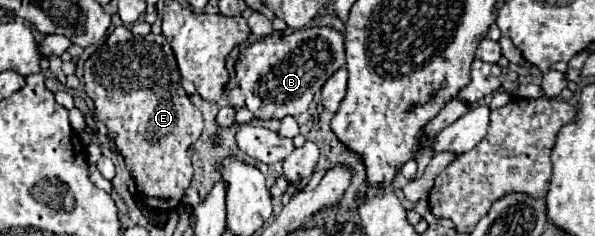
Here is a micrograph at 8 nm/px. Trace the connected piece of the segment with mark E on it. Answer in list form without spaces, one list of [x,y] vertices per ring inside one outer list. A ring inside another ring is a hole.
[[[126,26],[114,28],[114,32],[106,38],[106,42],[86,60],[84,64],[84,88],[86,94],[94,100],[96,118],[102,120],[108,128],[108,134],[120,148],[128,170],[136,180],[136,188],[144,202],[158,212],[174,210],[184,190],[192,180],[192,162],[188,158],[188,148],[202,134],[202,114],[190,102],[188,94],[180,86],[180,72],[176,66],[174,52],[166,38],[160,34],[134,36]]]

